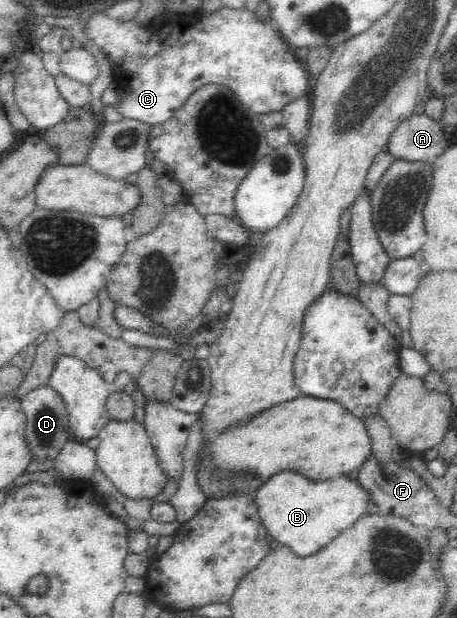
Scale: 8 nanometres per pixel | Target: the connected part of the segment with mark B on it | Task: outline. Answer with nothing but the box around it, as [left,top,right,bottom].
[254,471,369,557]

